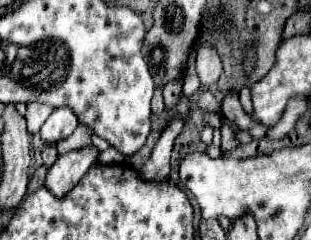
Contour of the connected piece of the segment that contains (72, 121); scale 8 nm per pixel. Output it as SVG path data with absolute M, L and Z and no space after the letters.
M60 107L54 109L52 115L46 119L46 123L40 129L40 137L46 145L56 145L60 139L66 139L74 129L78 127L78 117L72 109Z

